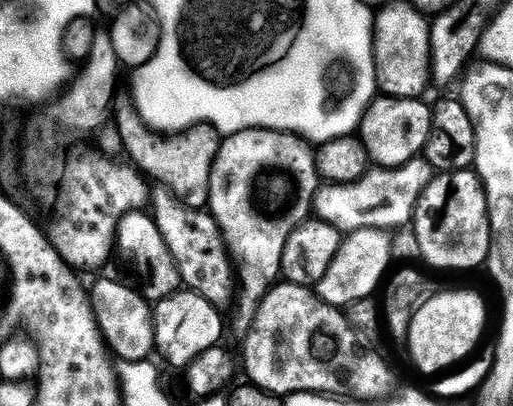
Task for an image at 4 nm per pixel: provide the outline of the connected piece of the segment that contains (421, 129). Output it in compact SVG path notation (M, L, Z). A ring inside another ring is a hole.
M379 97L366 111L359 128L359 138L378 168L399 168L422 154L429 138L435 135L433 107L421 99Z

